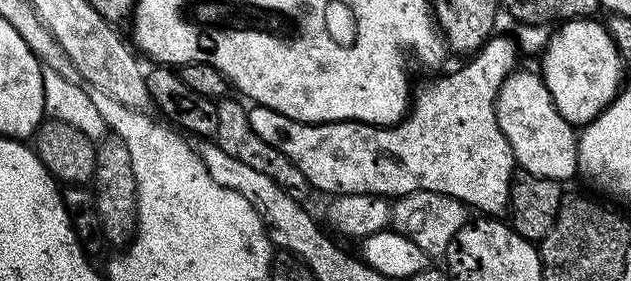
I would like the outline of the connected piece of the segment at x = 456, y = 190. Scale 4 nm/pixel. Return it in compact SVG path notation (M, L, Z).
M491 35L490 39L473 53L465 61L463 68L458 68L455 72L450 72L447 76L438 76L435 80L430 80L422 89L415 91L412 96L412 107L407 111L406 115L393 126L379 126L377 124L363 124L353 120L343 120L341 122L331 122L328 124L305 124L299 120L288 118L284 114L280 114L271 108L261 106L251 107L248 111L248 122L252 126L252 130L256 130L256 134L260 138L264 138L264 142L268 142L268 146L272 146L276 150L280 150L280 154L284 154L284 158L288 158L292 162L292 166L296 166L296 170L300 170L300 174L304 174L307 185L311 189L319 188L322 192L330 192L334 196L347 196L348 194L368 194L369 196L385 196L387 198L397 198L404 194L412 194L413 192L439 192L445 196L454 196L463 204L471 209L479 208L479 213L485 214L490 218L498 218L507 211L510 203L510 179L514 176L516 165L514 155L510 149L508 138L504 138L504 134L498 125L496 118L496 102L498 101L498 91L504 82L504 78L508 78L511 72L515 71L514 64L520 57L520 49L509 35L498 36Z

